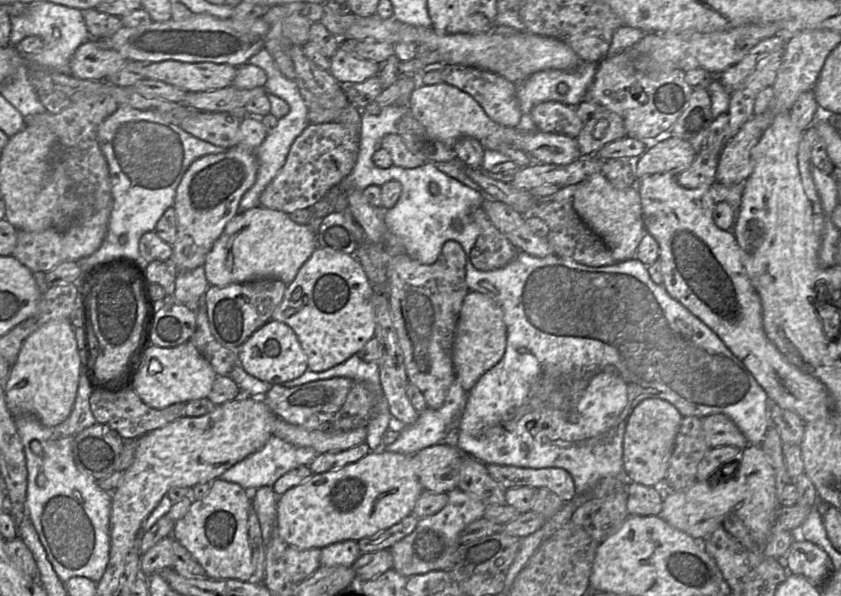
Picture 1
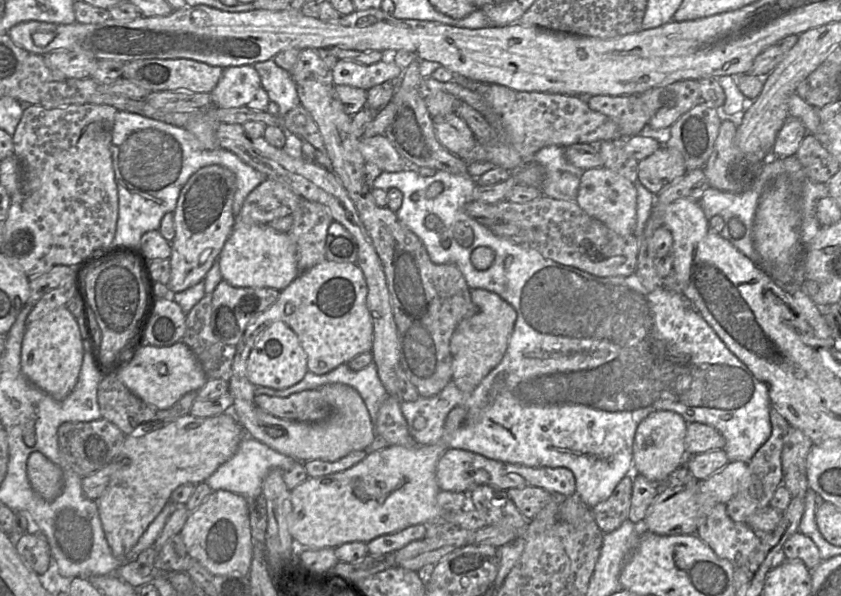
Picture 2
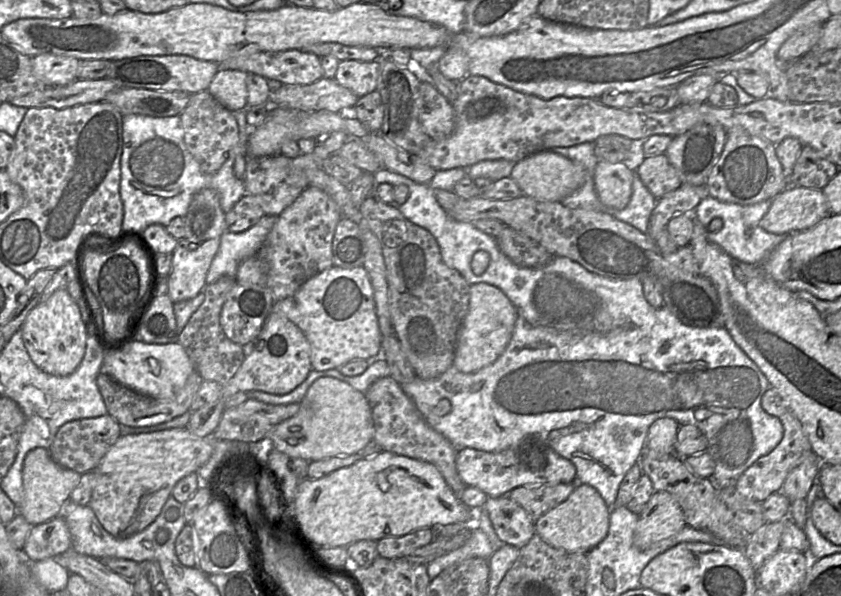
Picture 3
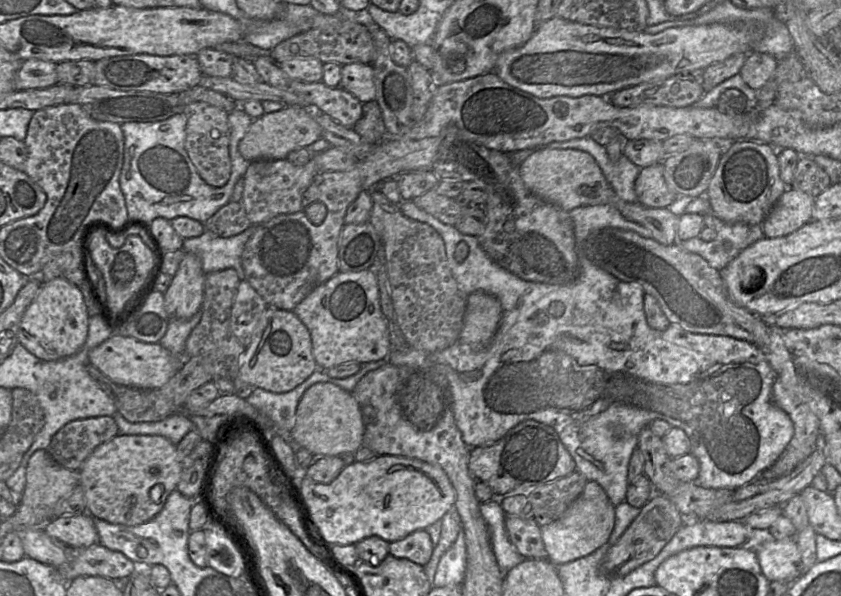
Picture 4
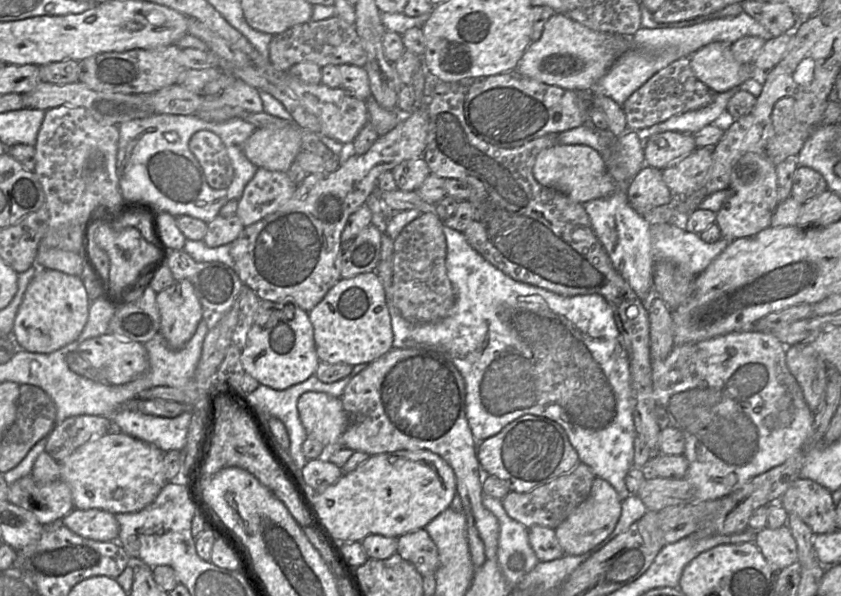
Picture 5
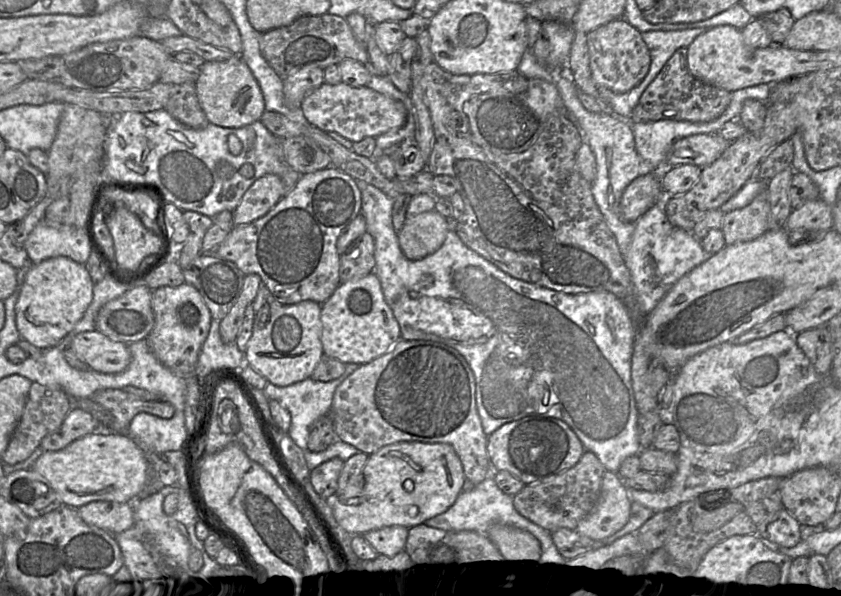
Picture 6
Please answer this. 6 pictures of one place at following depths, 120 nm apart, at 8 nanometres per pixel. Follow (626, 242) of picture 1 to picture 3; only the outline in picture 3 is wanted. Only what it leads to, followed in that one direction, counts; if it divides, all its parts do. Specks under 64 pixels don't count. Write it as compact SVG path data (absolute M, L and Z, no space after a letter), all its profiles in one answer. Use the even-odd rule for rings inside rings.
M599 161L593 175L598 198L605 206L624 209L632 196L633 177L624 162Z

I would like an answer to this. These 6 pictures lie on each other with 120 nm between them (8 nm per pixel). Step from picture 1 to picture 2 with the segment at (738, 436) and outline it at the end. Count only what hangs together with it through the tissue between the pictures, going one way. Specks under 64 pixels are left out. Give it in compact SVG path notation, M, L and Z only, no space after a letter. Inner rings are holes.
M699 422L687 423L685 448L690 456L723 449L725 444L724 437L714 427Z

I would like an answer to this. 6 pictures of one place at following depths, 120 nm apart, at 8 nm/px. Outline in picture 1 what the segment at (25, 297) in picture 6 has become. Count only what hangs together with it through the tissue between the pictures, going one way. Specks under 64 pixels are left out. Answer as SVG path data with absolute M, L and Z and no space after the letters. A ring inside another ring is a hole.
M53 319L23 342L4 385L6 406L12 416L32 414L42 425L55 427L70 415L81 375L75 329L69 319Z

